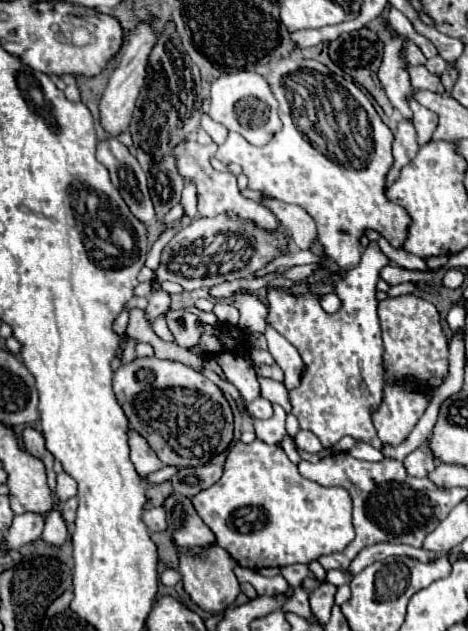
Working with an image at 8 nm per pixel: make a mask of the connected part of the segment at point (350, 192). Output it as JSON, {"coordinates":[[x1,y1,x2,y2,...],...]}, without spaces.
{"coordinates":[[276,60,270,64,270,74,266,76,266,80,280,104,278,112,284,124,282,130,266,146,260,148,248,144,240,134,230,132,228,140,218,148,216,158,226,164,240,164,242,172,248,176,250,190,258,190,282,202,302,206,316,222,316,240,322,244,326,256,344,270,358,266,364,254,360,238,366,234,366,230,376,230,394,248,404,248,412,218,406,210,402,210,402,206,392,204,384,196,386,176,394,164,394,134,382,122,368,96,352,80,330,74,328,68,316,60]]}

